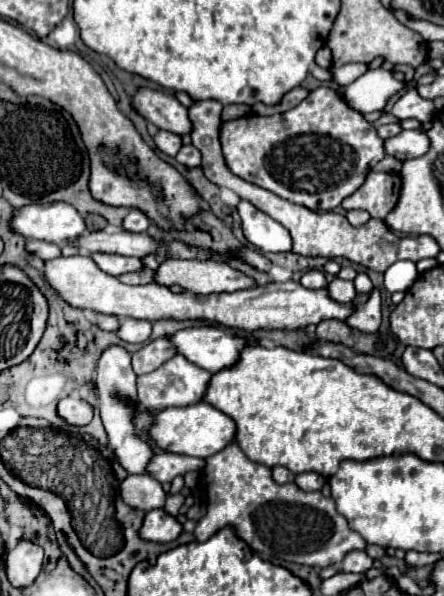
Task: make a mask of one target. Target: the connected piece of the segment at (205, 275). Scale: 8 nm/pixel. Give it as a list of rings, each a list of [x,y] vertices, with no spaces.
[[[164,260],[156,270],[156,282],[162,286],[180,284],[194,294],[238,292],[256,284],[254,278],[214,260]]]

